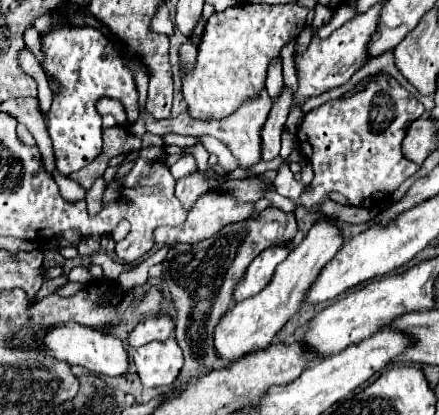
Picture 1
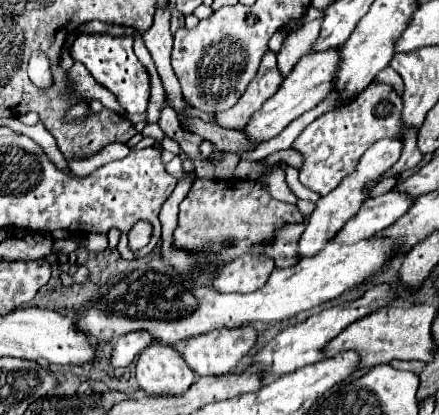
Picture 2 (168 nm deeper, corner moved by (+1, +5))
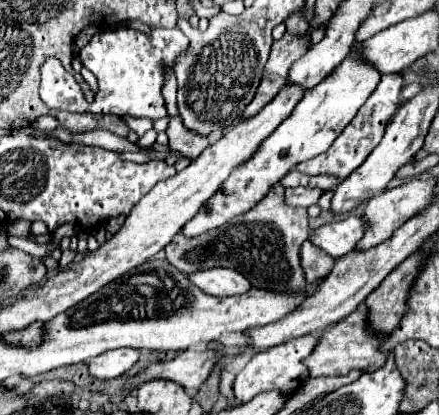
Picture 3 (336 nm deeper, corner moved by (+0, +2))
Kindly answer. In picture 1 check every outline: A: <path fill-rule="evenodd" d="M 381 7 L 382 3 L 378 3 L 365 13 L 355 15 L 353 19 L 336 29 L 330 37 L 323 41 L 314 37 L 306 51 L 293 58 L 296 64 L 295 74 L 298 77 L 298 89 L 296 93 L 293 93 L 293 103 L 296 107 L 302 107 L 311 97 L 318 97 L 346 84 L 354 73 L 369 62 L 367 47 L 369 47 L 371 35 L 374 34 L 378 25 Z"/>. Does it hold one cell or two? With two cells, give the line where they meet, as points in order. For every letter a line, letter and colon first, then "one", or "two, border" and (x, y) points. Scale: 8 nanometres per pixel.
A: one

